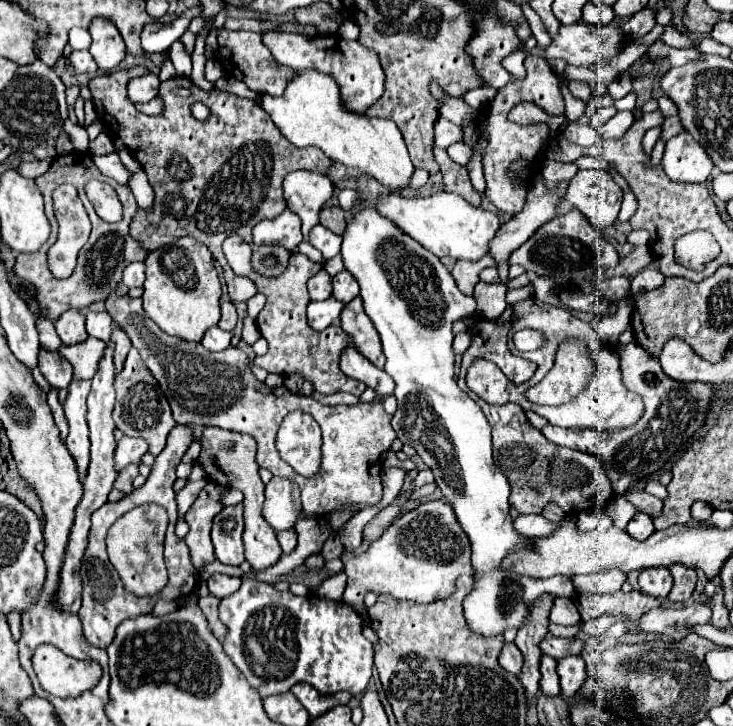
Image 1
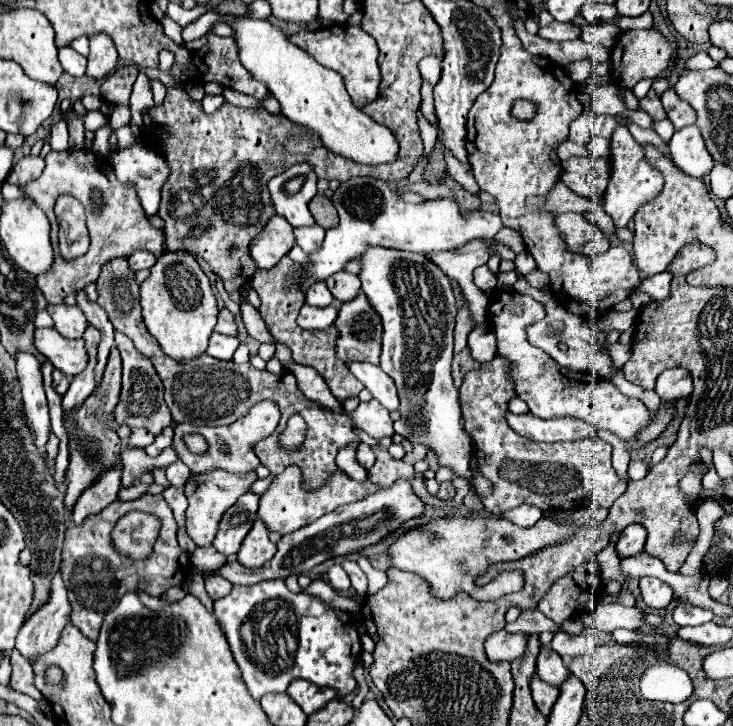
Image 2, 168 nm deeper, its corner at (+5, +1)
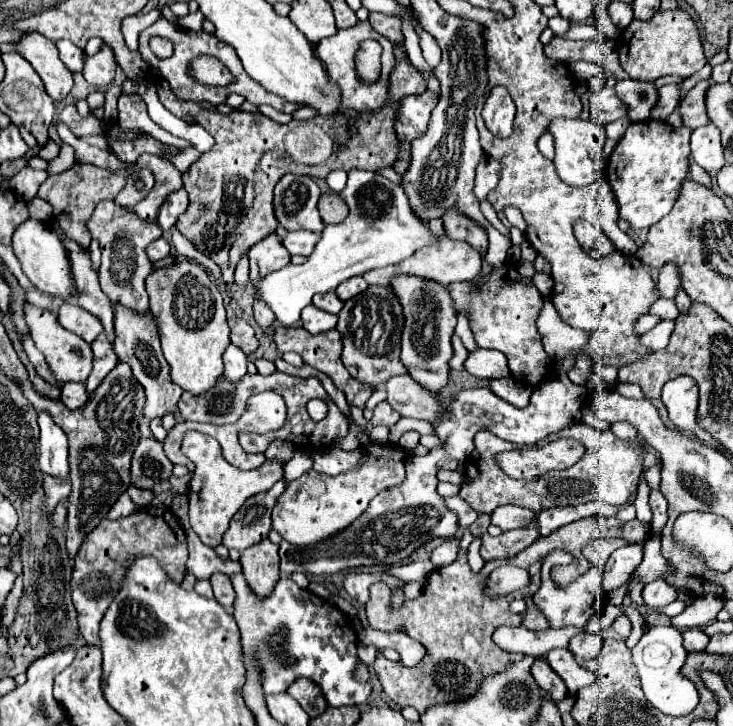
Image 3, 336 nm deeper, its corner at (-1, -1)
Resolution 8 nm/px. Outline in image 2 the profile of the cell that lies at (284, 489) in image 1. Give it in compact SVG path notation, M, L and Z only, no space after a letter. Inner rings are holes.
M293 464L293 466L287 466L279 476L273 478L267 492L259 500L259 512L257 514L269 530L279 532L279 534L289 534L289 532L295 532L295 530L311 524L319 516L323 516L327 512L333 512L335 508L339 508L343 504L351 504L351 502L357 502L357 500L365 498L367 494L373 494L375 490L377 488L369 480L365 484L361 484L361 482L349 478L345 472L335 472L327 486L323 486L315 492L303 492L301 470L299 470L299 466Z

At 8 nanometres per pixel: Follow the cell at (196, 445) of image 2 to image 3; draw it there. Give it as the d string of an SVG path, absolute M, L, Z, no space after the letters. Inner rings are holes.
M187 432L185 440L183 440L183 454L195 462L195 476L189 486L191 528L197 530L199 538L211 548L221 544L221 538L223 538L225 530L229 528L233 514L243 506L243 502L249 496L269 490L275 482L279 482L283 478L281 460L265 460L263 466L249 470L249 472L237 470L221 456L221 446L217 446L217 442L213 438L199 434L199 432Z

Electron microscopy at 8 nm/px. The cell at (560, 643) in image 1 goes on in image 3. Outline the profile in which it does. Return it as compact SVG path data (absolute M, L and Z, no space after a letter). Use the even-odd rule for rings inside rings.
M577 634L569 642L569 650L575 654L579 660L589 660L599 654L603 646L603 638L599 634Z

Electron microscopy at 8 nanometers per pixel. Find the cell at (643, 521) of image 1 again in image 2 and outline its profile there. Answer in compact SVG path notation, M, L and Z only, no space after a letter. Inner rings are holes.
M629 524L617 542L617 552L619 556L635 556L643 550L647 538L647 530L641 524Z

